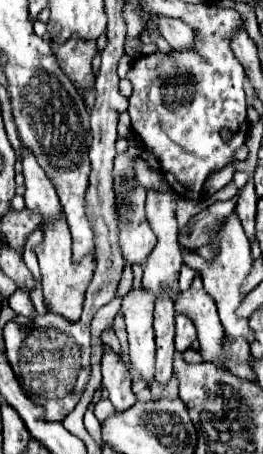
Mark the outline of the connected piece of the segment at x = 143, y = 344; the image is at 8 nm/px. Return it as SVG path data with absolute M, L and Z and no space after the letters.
M132 288L122 298L122 314L126 318L130 360L144 380L154 378L154 294L146 288Z

